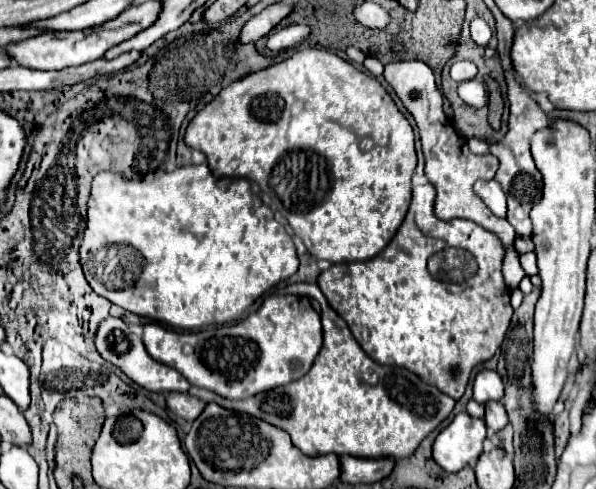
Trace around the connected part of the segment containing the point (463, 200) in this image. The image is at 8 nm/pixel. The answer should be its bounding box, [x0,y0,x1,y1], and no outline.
[383,60,525,290]

